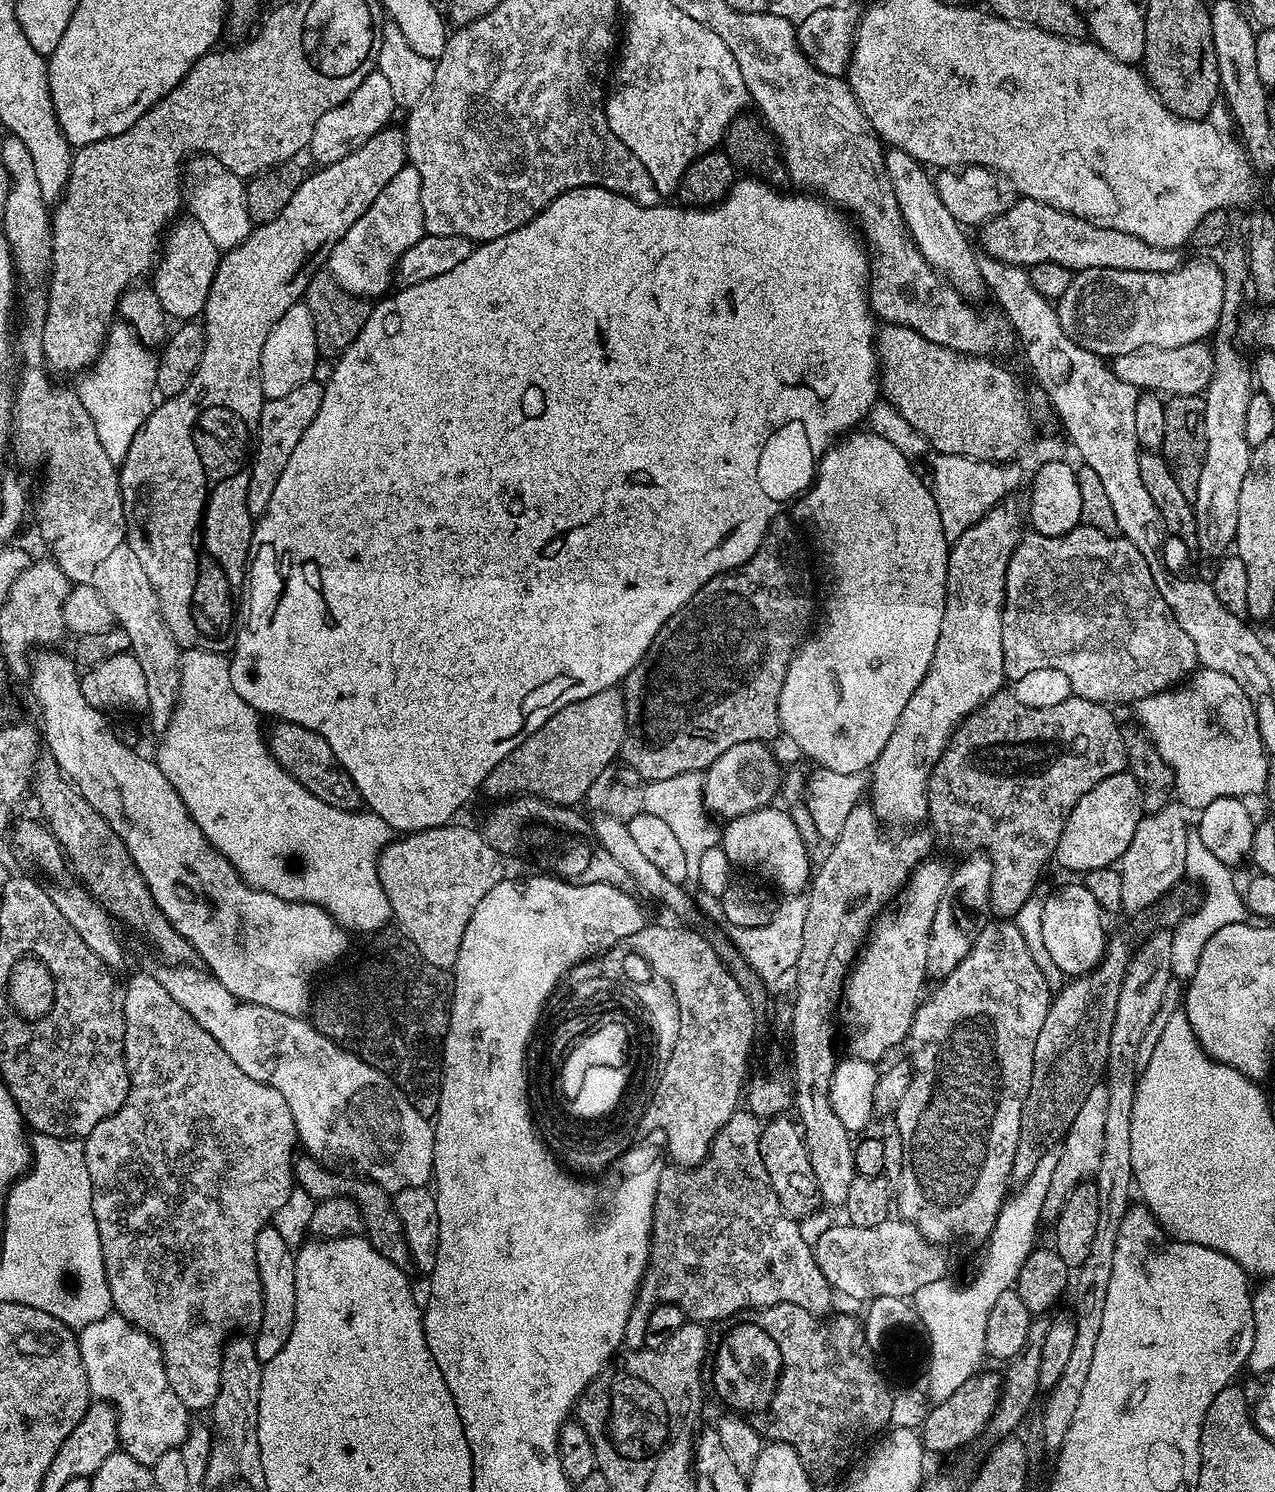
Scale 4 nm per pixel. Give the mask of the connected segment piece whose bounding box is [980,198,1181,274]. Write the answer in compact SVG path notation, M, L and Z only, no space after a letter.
M1027 198L1017 199L1017 204L1012 203L1000 215L987 221L980 232L980 244L983 251L1007 264L1019 264L1022 268L1033 268L1042 262L1054 262L1058 266L1066 266L1074 274L1086 270L1138 270L1139 272L1175 272L1181 267L1181 253L1175 248L1159 248L1150 246L1150 242L1142 242L1132 234L1126 234L1113 228L1100 228L1089 220L1071 216L1069 212L1058 210L1049 204Z

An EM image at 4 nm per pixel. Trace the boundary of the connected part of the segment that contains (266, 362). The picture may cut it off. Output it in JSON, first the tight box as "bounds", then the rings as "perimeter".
{"bounds":[260,302,317,398],"perimeter":[[[301,302],[285,308],[282,318],[269,327],[268,336],[260,345],[260,381],[265,397],[282,398],[282,394],[290,394],[299,384],[313,379],[317,361],[314,318],[307,304]]]}

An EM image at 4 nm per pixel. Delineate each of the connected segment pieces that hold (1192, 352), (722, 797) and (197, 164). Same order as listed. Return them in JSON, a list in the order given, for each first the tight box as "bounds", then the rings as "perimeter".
[{"bounds":[1111,343,1213,396],"perimeter":[[[1207,343],[1187,344],[1173,348],[1144,348],[1140,352],[1131,352],[1115,357],[1111,361],[1112,373],[1122,382],[1138,390],[1147,390],[1157,394],[1174,396],[1198,396],[1211,382],[1213,369],[1213,349]]]},{"bounds":[703,740,778,822],"perimeter":[[[758,740],[730,746],[730,750],[703,773],[704,807],[713,817],[721,816],[721,821],[727,822],[736,816],[769,807],[777,799],[778,770],[776,772],[776,760],[768,748],[771,747],[767,743]]]},{"bounds":[182,154,254,254],"perimeter":[[[196,154],[187,161],[182,176],[182,192],[186,197],[186,208],[192,211],[194,219],[200,223],[204,236],[221,253],[227,254],[231,248],[242,244],[252,235],[254,221],[248,209],[248,189],[245,181],[235,176],[230,169],[222,166],[212,156]]]}]

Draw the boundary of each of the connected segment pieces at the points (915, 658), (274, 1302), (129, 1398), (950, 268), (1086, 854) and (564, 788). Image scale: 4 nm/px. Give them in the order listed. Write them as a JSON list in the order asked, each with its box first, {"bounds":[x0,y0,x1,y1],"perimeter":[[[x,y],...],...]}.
[{"bounds":[778,430,950,774],"perimeter":[[[871,430],[865,431],[865,436],[856,435],[845,435],[842,442],[833,443],[820,460],[818,475],[812,487],[794,504],[797,516],[795,519],[812,531],[813,538],[828,555],[828,568],[832,571],[832,589],[824,600],[824,617],[821,620],[819,617],[814,631],[792,655],[778,698],[778,714],[783,735],[788,735],[813,760],[813,765],[838,770],[838,774],[867,773],[878,754],[882,754],[886,741],[890,739],[890,733],[894,731],[894,726],[898,726],[898,718],[902,718],[906,702],[910,702],[910,694],[918,690],[918,682],[922,682],[922,678],[926,678],[926,670],[930,670],[930,658],[934,658],[934,646],[938,646],[938,630],[942,630],[942,614],[946,610],[948,593],[950,542],[942,530],[942,518],[938,514],[931,487],[926,483],[925,477],[923,480],[912,469],[915,468],[913,461],[904,456],[902,450],[886,442],[886,438],[874,434]]]},{"bounds":[255,1226,296,1362],"perimeter":[[[275,1226],[263,1228],[256,1239],[256,1265],[260,1275],[260,1285],[264,1294],[264,1310],[262,1312],[262,1322],[255,1333],[256,1353],[261,1362],[274,1358],[282,1346],[286,1346],[290,1339],[290,1330],[294,1330],[294,1314],[296,1313],[296,1291],[294,1290],[294,1266],[296,1265],[296,1252],[286,1241],[282,1234],[278,1234]]]},{"bounds":[78,1314,190,1466],"perimeter":[[[109,1314],[79,1329],[78,1343],[89,1393],[114,1406],[119,1447],[149,1466],[167,1451],[179,1449],[187,1436],[190,1413],[170,1386],[164,1355],[156,1341],[125,1316]]]},{"bounds":[884,148,985,300],"perimeter":[[[897,148],[889,149],[884,156],[884,165],[887,168],[887,176],[890,178],[892,187],[894,187],[895,198],[898,200],[899,209],[902,210],[903,220],[907,224],[908,232],[912,240],[919,248],[927,262],[942,277],[945,283],[956,289],[961,296],[968,300],[976,300],[981,293],[985,293],[984,279],[981,277],[977,268],[977,257],[974,254],[965,234],[962,232],[963,227],[960,222],[950,214],[946,209],[945,203],[942,202],[941,196],[938,195],[935,181],[929,172],[919,160],[916,160],[908,152],[900,151]]]},{"bounds":[1054,770,1146,874],"perimeter":[[[1128,770],[1120,771],[1113,771],[1105,780],[1097,779],[1096,785],[1089,792],[1084,792],[1082,798],[1078,798],[1074,810],[1070,810],[1066,818],[1066,826],[1062,830],[1062,838],[1058,838],[1054,857],[1055,863],[1060,863],[1066,871],[1085,874],[1099,868],[1111,868],[1126,854],[1126,846],[1130,846],[1130,838],[1134,838],[1134,830],[1138,830],[1140,817],[1146,812],[1145,793]]]},{"bounds":[484,687,628,806],"perimeter":[[[619,687],[590,694],[590,698],[567,701],[549,716],[552,717],[545,724],[538,725],[536,729],[533,727],[524,741],[506,754],[498,762],[498,766],[494,766],[494,770],[484,779],[485,793],[500,796],[496,798],[511,798],[523,794],[535,796],[538,800],[549,800],[551,804],[576,806],[587,797],[590,786],[594,786],[594,778],[598,778],[598,774],[602,774],[602,770],[610,767],[619,757],[620,747],[628,734],[624,694]]]}]

